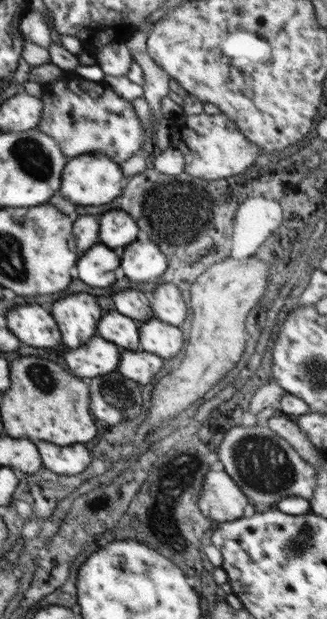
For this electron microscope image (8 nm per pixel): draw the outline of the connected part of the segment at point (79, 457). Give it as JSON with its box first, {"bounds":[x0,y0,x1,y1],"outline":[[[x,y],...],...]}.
{"bounds":[36,442,92,474],"outline":[[[36,442],[42,462],[48,470],[56,474],[78,474],[84,472],[92,458],[90,452],[84,448],[84,444],[74,444],[74,446],[56,446],[48,442]]]}

